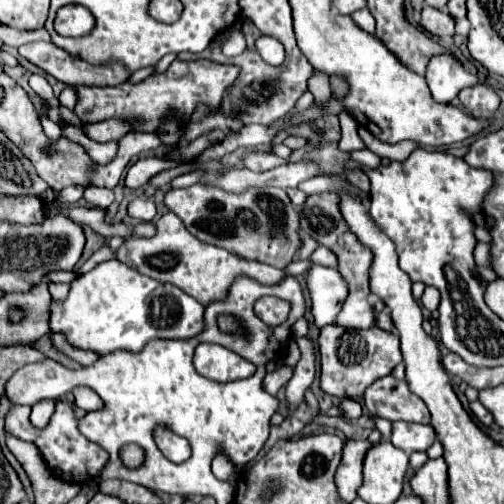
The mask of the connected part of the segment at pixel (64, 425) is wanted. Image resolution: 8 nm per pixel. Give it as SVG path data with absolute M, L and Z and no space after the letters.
M63 398L61 402L57 402L57 412L53 412L53 418L51 422L39 430L35 428L31 422L29 422L29 408L13 408L9 414L7 414L7 422L5 422L5 430L9 434L13 434L15 438L19 440L25 440L25 442L33 442L37 444L43 460L47 462L47 466L65 482L73 482L73 484L85 484L93 478L97 478L97 474L101 472L101 468L107 464L109 456L107 452L99 446L99 444L93 444L91 440L87 440L79 428L77 428L77 418L73 414L73 404Z

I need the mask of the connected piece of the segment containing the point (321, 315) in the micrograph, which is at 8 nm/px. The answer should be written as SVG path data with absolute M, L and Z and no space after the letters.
M313 264L307 270L305 282L311 296L311 314L315 318L315 326L323 328L333 324L347 298L345 280L335 268Z

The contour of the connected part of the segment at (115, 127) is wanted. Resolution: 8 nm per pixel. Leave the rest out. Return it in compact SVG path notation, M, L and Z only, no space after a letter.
M103 120L97 124L91 124L91 122L83 124L83 132L95 142L121 140L131 130L133 130L133 122L129 120Z

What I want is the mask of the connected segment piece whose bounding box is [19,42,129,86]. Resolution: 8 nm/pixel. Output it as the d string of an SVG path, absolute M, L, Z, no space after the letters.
M43 42L19 46L19 54L67 86L117 86L129 78L129 72L119 62L109 66L93 66L69 56L57 46Z

